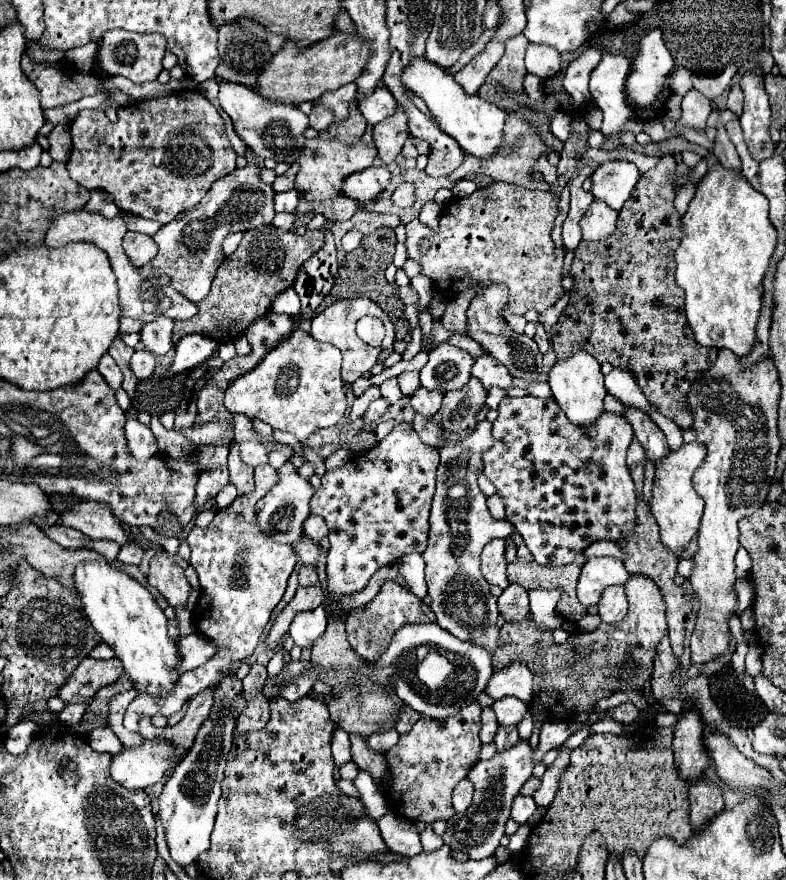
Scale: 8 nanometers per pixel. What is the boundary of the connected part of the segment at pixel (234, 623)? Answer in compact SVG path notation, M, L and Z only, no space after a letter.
M256 466L256 486L252 496L236 496L230 506L216 512L210 526L194 526L188 532L186 540L192 548L190 564L200 578L200 598L194 608L194 626L202 636L214 640L218 650L204 666L182 676L168 696L140 694L138 698L134 698L124 714L126 730L138 732L138 718L142 714L172 716L190 700L190 696L202 692L208 686L216 686L218 680L234 674L234 664L254 652L260 634L268 624L272 610L282 600L286 592L286 582L296 566L296 552L292 550L292 546L278 544L270 536L264 536L264 532L260 532L260 526L256 524L256 502L274 484L274 476L276 470L272 466Z

